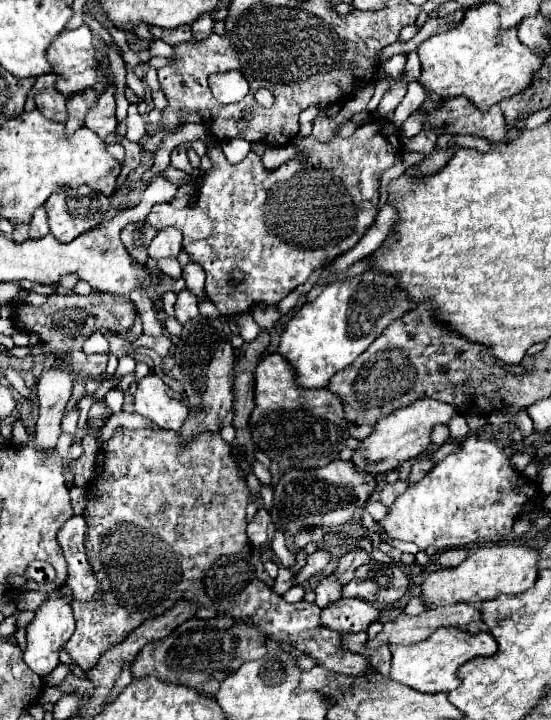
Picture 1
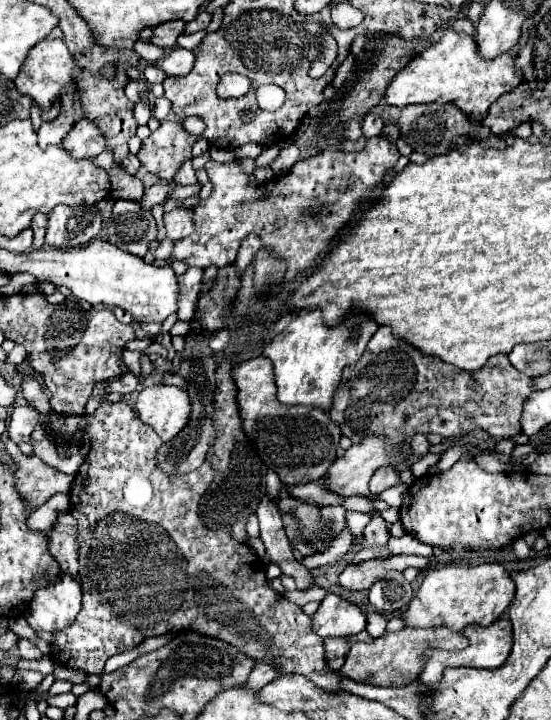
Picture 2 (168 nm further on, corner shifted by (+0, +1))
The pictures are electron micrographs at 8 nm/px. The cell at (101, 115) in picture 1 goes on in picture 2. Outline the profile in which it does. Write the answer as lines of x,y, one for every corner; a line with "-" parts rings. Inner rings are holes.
82,117
72,127
70,135
66,135
66,139
62,139
62,147
66,147
66,151
70,151
70,155
74,155
76,159
96,157
104,151
106,137
100,131
98,123

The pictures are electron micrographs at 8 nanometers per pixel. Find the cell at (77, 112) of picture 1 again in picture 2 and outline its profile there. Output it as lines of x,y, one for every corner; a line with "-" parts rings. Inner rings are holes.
64,107
64,111
50,123
42,123
38,129
38,145
46,149
46,145
58,145
72,129
76,121
76,111
74,107

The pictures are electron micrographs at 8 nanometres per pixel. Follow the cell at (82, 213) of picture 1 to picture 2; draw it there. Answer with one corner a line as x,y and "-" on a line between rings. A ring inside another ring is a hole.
56,205
48,213
46,245
80,247
100,233
102,223
102,213
96,205

